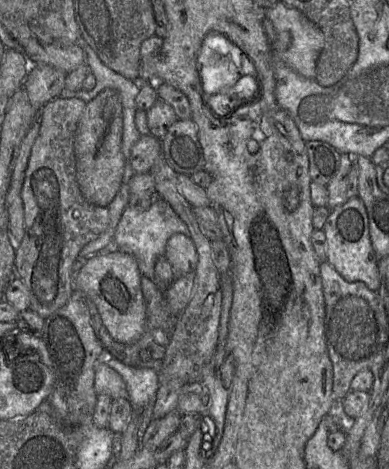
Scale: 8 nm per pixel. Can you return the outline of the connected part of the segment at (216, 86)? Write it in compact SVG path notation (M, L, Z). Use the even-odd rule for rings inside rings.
M207 60L200 65L200 80L204 93L207 96L219 93L222 90L237 90L237 83L243 78L244 71L238 65L236 67L230 63L218 62L215 65L209 65L211 60ZM230 69L230 71L229 71Z

